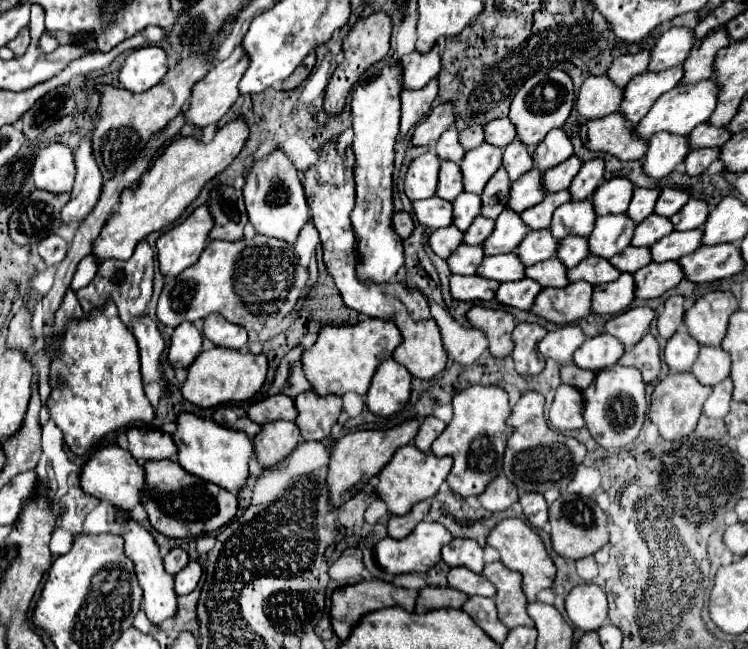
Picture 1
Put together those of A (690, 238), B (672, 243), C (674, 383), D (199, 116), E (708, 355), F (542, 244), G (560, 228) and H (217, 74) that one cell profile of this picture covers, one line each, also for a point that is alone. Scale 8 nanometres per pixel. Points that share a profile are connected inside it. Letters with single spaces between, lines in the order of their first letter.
A B
C
D H
E
F
G

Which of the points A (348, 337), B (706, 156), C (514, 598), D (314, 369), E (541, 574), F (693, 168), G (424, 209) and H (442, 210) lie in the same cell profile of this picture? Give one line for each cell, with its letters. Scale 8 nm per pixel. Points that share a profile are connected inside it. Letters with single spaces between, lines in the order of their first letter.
A D
B F
C
E
G H

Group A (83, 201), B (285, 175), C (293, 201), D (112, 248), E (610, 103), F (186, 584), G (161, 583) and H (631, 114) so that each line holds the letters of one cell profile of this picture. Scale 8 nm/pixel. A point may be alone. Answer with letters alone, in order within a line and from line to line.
A
B C
D
E
F
G
H

